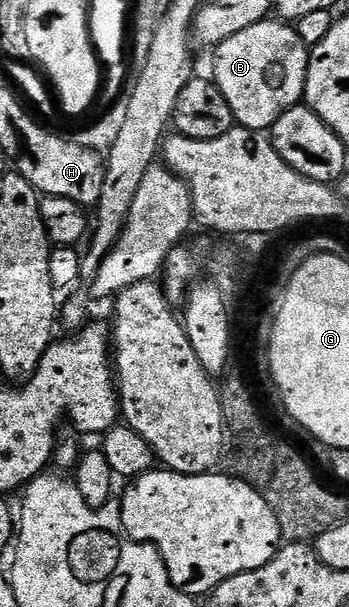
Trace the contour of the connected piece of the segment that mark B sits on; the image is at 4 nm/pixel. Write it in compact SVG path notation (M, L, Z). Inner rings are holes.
M267 18L256 22L256 26L248 26L248 30L240 30L240 34L232 34L218 47L213 49L214 85L224 94L228 106L232 106L235 121L241 127L251 128L253 132L266 132L273 129L278 119L290 108L299 107L306 94L306 75L310 65L310 54L306 44L300 38L297 27L277 18Z

